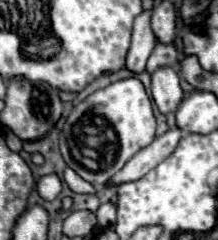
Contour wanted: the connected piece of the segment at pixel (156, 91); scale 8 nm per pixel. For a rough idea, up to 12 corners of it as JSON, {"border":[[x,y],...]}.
{"border":[[173,68],[151,74],[151,94],[161,114],[183,100]]}

